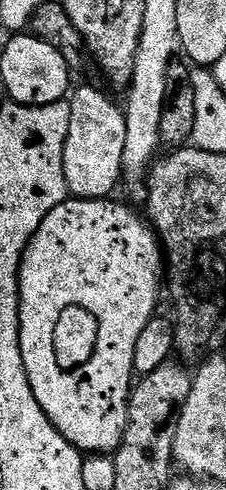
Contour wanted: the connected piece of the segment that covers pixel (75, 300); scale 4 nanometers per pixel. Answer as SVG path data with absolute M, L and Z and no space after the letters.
M68 197L66 202L62 202L60 206L53 208L53 212L49 212L49 216L45 216L41 228L37 228L32 236L23 254L23 261L19 264L19 347L29 384L33 388L33 396L37 396L37 404L41 404L45 416L49 416L57 432L61 432L61 436L65 436L65 440L69 440L69 444L73 444L76 450L91 456L114 455L123 439L127 427L127 399L133 389L133 352L137 348L137 336L141 336L143 329L156 317L155 305L159 302L159 290L161 294L159 273L162 270L164 273L165 270L165 254L154 229L142 217L139 219L129 207L111 201L115 200L110 197Z

